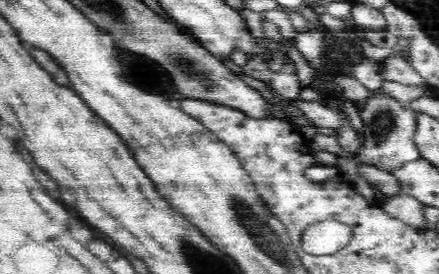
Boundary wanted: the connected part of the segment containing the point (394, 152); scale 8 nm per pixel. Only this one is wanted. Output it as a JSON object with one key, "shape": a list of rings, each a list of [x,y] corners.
{"shape":[[[365,58],[360,64],[352,66],[351,75],[372,92],[372,96],[359,104],[359,116],[363,121],[363,128],[361,148],[355,154],[357,160],[362,164],[373,165],[384,172],[393,172],[408,162],[422,158],[414,141],[418,125],[416,113],[408,109],[407,102],[398,102],[395,98],[381,93],[385,80],[379,74],[376,61]]]}

